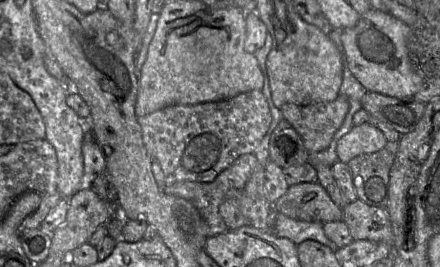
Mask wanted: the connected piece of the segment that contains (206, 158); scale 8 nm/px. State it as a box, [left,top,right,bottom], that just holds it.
[137,90,271,186]

